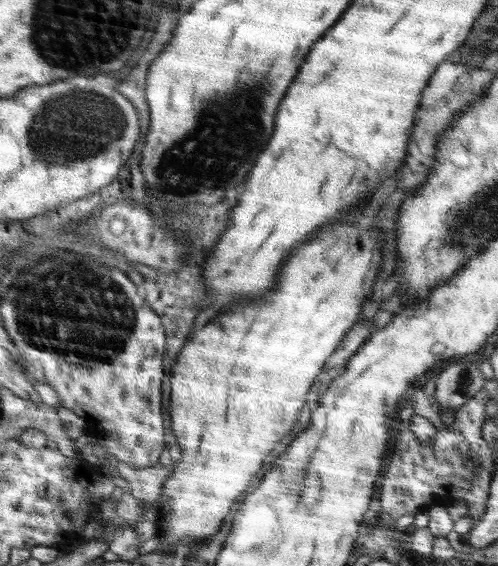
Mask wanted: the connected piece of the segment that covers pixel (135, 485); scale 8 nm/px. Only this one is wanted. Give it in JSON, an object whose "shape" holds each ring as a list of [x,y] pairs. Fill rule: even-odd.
{"shape":[[[120,460],[117,467],[122,479],[132,489],[132,495],[144,505],[150,505],[154,499],[159,499],[168,474],[172,474],[174,470],[174,464],[163,465],[159,462],[153,466],[131,468]]]}

